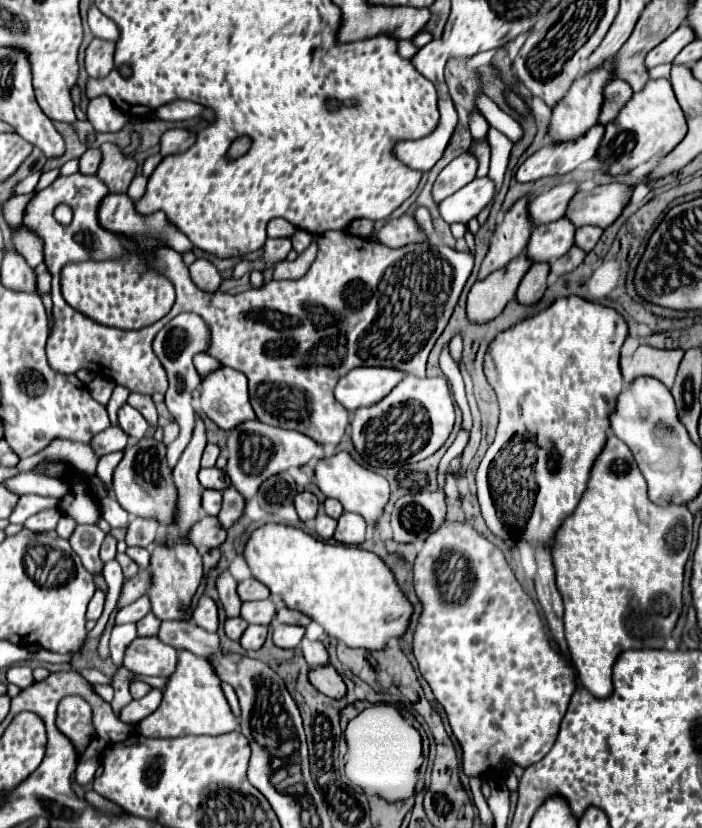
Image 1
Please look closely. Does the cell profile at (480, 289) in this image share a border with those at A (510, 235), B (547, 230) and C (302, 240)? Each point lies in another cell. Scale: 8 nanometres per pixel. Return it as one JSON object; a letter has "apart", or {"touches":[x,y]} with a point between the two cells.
{"A":{"touches":[502,267]},"B":{"touches":[528,258]},"C":"apart"}

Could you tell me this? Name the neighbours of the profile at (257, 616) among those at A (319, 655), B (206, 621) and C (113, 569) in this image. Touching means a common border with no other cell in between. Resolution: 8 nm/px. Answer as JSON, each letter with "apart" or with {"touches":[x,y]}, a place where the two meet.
{"A":"apart","B":"apart","C":"apart"}

